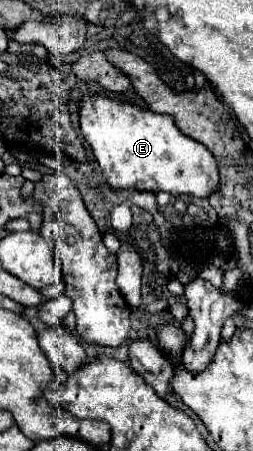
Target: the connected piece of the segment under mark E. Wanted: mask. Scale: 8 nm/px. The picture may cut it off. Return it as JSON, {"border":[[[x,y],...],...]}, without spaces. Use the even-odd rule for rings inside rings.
{"border":[[[85,95],[81,101],[81,131],[113,189],[135,189],[147,193],[167,191],[171,195],[209,197],[219,189],[217,161],[199,141],[183,135],[161,113],[151,113],[105,95]]]}

